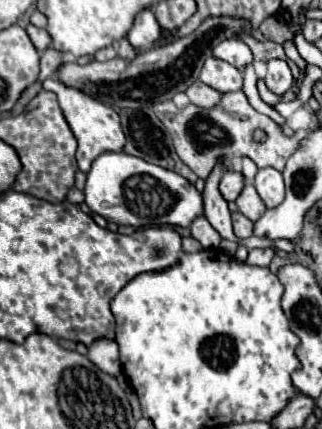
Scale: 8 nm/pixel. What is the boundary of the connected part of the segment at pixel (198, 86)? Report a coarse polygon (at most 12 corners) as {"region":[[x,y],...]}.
{"region":[[196,82],[186,90],[192,104],[212,108],[222,96],[212,86]]}

